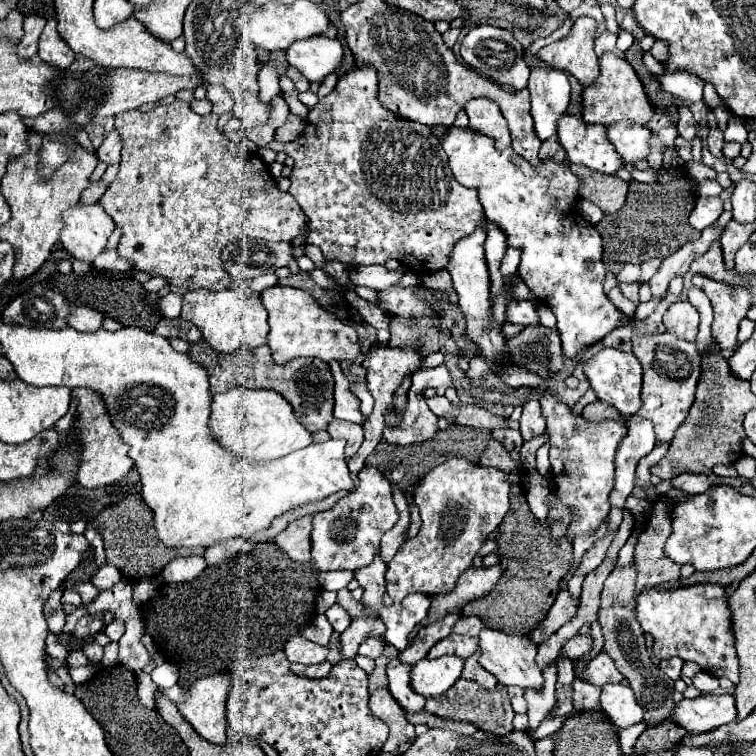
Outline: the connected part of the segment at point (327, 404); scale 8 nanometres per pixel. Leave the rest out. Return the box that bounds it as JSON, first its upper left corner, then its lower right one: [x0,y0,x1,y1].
[190,341,334,433]

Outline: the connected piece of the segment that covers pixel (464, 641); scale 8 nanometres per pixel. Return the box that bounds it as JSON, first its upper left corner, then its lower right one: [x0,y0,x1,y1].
[428,635,478,659]

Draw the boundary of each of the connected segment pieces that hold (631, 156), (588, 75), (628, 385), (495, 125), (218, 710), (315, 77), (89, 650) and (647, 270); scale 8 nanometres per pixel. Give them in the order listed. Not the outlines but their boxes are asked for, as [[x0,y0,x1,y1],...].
[[608,121,650,165],[536,17,600,87],[584,347,642,417],[466,99,510,147],[180,675,228,743],[286,37,344,83],[82,641,104,663],[638,259,662,281]]

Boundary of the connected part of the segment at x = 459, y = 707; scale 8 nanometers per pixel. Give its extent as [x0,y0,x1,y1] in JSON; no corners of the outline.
[426,679,514,735]

